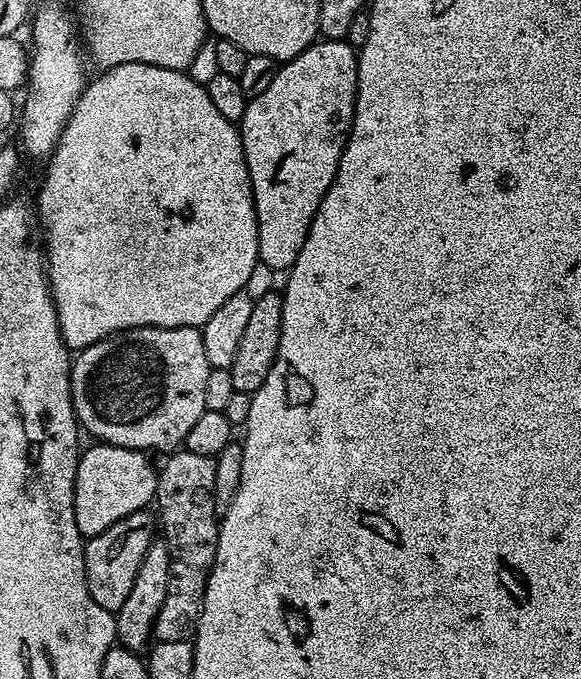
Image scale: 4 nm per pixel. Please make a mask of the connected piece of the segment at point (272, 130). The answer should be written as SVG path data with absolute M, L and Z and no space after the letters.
M345 39L313 42L305 52L277 67L274 82L262 94L249 99L246 114L238 125L256 203L259 263L280 274L287 273L296 264L310 234L314 214L318 214L322 198L334 182L356 109L357 59L357 49Z

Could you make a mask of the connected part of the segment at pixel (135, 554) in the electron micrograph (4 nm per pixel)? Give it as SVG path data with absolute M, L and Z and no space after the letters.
M145 510L130 514L85 543L84 565L88 589L94 602L113 614L120 611L122 602L126 602L126 597L134 586L134 578L138 578L138 566L142 566L142 558L146 558L146 550L153 542L154 516L150 513L151 511Z

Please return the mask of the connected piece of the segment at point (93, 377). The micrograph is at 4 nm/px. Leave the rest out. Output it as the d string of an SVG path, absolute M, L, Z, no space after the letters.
M131 328L125 332L116 332L105 340L94 342L90 346L79 349L75 353L72 365L72 405L76 411L77 421L82 425L83 431L88 432L97 441L122 446L123 448L135 448L137 450L149 450L153 448L156 452L171 453L183 445L186 434L198 418L206 410L206 374L208 373L208 359L206 358L206 346L202 346L202 334L198 328Z

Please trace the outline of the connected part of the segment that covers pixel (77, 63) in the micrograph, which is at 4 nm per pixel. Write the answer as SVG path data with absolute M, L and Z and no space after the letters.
M44 4L39 8L40 5L35 9L30 20L33 44L30 44L30 59L28 62L29 73L26 85L28 97L25 98L24 104L22 100L22 107L18 112L18 129L20 128L20 140L24 143L25 149L23 148L23 151L25 153L28 151L32 156L47 158L56 149L56 143L60 140L62 130L66 126L78 98L84 93L86 75L84 76L85 57L82 55L81 47L79 50L75 44L75 40L78 40L78 30L77 27L75 30L67 12L58 4Z

